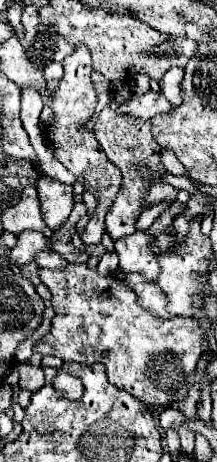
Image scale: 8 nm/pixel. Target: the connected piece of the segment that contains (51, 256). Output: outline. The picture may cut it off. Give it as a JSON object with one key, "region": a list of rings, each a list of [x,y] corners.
{"region":[[[53,250],[38,252],[34,261],[39,267],[50,268],[53,270],[64,268],[67,264],[66,260]]]}

